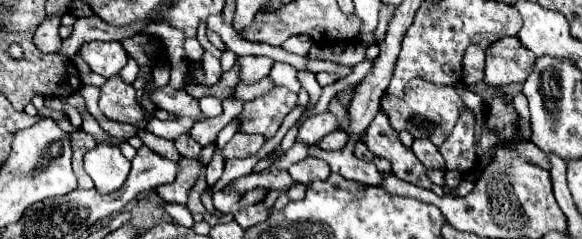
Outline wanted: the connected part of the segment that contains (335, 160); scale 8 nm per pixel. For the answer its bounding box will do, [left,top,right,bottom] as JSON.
[309,136,383,186]

